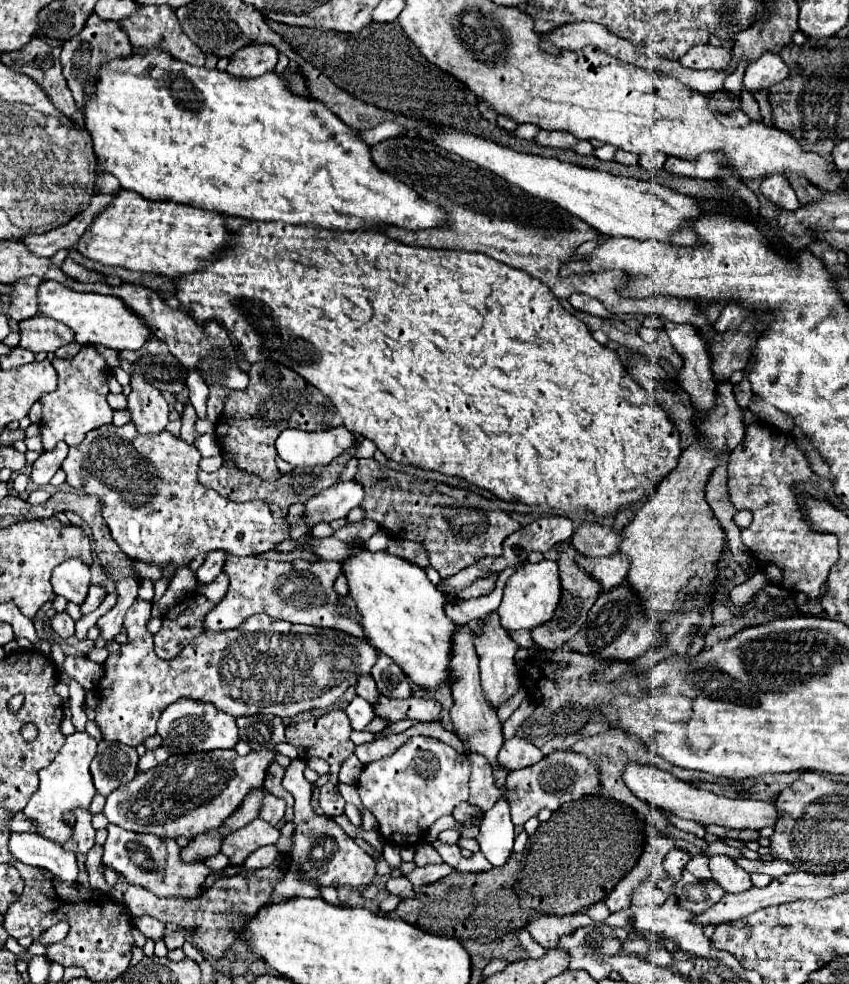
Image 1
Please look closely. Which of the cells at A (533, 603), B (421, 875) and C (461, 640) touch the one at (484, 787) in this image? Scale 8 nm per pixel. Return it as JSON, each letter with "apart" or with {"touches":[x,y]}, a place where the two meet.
{"A":"apart","B":"apart","C":{"touches":[482,756]}}

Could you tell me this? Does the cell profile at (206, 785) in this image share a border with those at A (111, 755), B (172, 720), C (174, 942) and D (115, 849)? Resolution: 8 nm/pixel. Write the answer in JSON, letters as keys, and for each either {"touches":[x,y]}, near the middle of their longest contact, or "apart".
{"A":{"touches":[121,785]},"B":{"touches":[202,751]},"C":"apart","D":{"touches":[140,832]}}

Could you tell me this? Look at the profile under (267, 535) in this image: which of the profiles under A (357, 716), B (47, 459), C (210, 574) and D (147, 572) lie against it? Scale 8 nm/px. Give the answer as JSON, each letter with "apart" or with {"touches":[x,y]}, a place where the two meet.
{"A":"apart","B":{"touches":[65,457]},"C":{"touches":[219,549]},"D":{"touches":[152,563]}}

